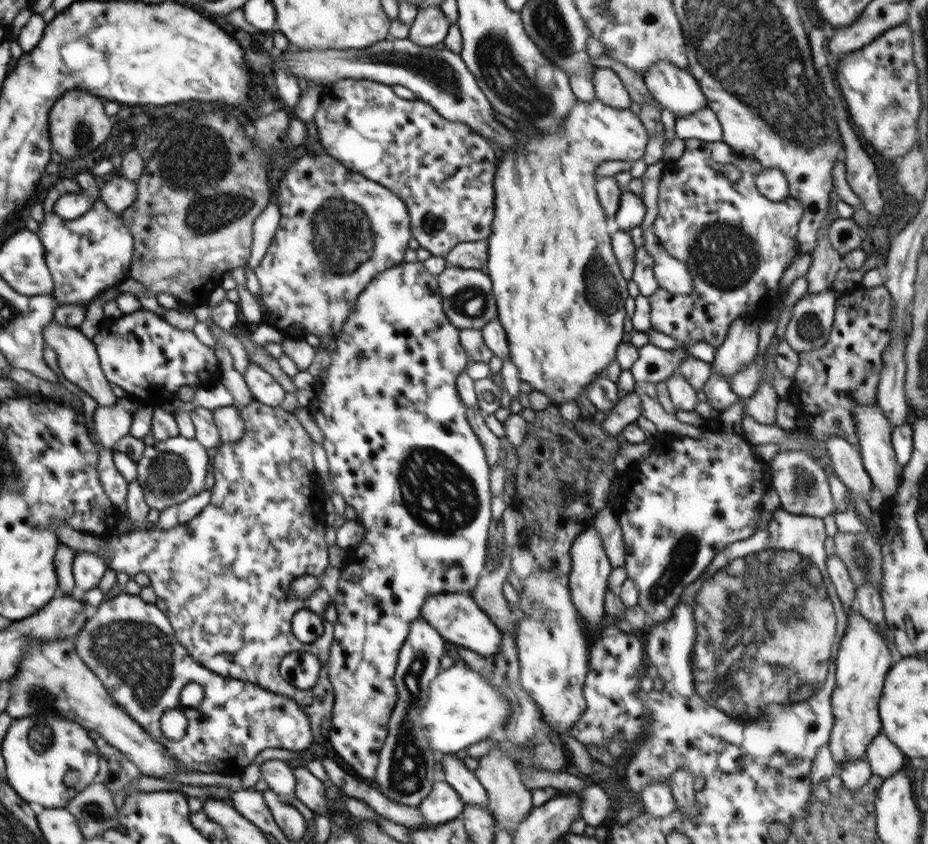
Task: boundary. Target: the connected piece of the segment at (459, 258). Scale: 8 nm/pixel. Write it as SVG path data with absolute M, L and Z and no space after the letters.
M487 239L476 242L460 242L445 254L445 259L452 266L482 270L487 264L489 242Z

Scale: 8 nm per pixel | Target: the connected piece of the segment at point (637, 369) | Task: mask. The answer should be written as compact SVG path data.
M652 344L639 349L639 358L630 372L635 382L658 383L666 381L677 373L680 363L688 357L684 350L666 351Z

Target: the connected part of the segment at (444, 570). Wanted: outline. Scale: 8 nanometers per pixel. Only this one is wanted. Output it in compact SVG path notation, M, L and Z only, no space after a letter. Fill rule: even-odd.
M422 261L404 262L377 274L358 295L354 310L350 311L342 330L334 338L336 338L336 351L332 353L332 364L328 368L326 384L317 388L315 401L312 404L312 413L316 424L322 430L324 438L322 445L328 456L329 482L322 483L322 490L324 495L328 494L328 496L333 492L341 494L347 506L351 506L356 511L356 520L366 528L367 533L361 542L355 545L356 559L348 562L347 568L342 570L338 580L339 589L335 600L338 613L333 632L334 642L327 662L329 681L335 692L329 742L340 755L340 760L347 762L355 770L357 776L374 783L379 752L385 743L389 731L387 726L399 699L394 677L402 645L409 633L409 626L421 617L422 606L428 595L470 594L476 588L478 579L485 572L487 541L493 530L490 514L491 469L488 467L484 447L468 422L466 406L456 390L456 379L467 368L468 356L460 346L459 329L452 326L446 316L437 275L430 274Z

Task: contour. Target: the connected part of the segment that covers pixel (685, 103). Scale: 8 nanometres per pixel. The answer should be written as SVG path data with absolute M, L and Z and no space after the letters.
M657 60L643 79L653 98L676 118L686 118L707 108L707 98L688 69L678 68L667 60Z

